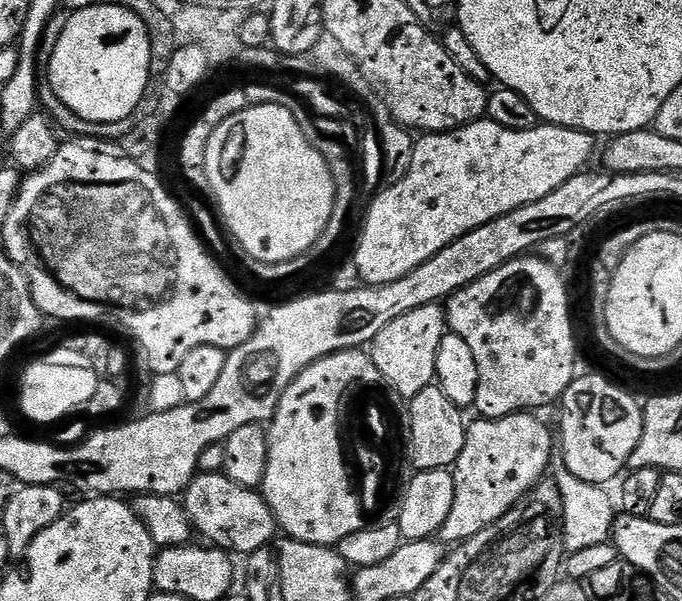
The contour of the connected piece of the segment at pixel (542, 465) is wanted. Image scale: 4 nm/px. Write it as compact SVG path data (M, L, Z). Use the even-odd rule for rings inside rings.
M531 411L515 412L506 418L498 418L497 420L485 420L476 418L467 425L464 433L464 445L462 446L462 454L458 454L456 463L451 469L452 477L454 478L454 507L450 510L450 518L446 518L446 522L442 522L442 530L438 533L438 539L445 546L459 546L464 541L474 538L474 534L478 534L482 530L486 530L486 526L490 526L494 522L498 522L498 518L505 516L514 505L520 501L523 496L527 496L541 480L545 479L548 468L548 463L552 460L552 448L554 452L554 432L547 428L542 421L539 420L539 415L533 414Z

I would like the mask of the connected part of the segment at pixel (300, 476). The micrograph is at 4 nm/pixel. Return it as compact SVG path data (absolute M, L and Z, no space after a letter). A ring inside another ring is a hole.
M359 348L335 352L314 362L284 391L266 428L268 461L262 495L285 537L336 546L350 534L358 534L358 530L396 523L406 483L406 460L396 453L396 443L405 439L406 432L396 425L396 408L391 399L378 366L374 366L367 351Z

